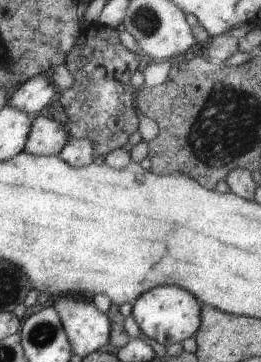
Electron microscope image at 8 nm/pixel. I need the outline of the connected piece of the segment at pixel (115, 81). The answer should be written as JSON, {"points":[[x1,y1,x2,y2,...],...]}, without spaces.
{"points":[[93,23,89,28,80,30,77,41,73,48,69,50,64,62,65,68,73,76,71,87,61,89,59,92,59,104,67,114,66,128,69,138,85,139,91,143,93,156,103,156,115,148,128,148,127,138,138,128,140,116,133,110,135,88,129,84,129,78,135,70,138,70,143,63,143,59,137,54,125,48,118,38,117,29,105,28,101,24]]}

